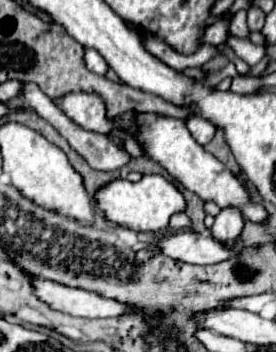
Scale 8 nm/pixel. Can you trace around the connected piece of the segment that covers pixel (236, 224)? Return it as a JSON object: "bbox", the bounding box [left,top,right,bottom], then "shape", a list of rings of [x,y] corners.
{"bbox":[210,206,244,244],"shape":[[[226,206],[226,208],[220,208],[220,212],[216,214],[216,220],[210,232],[216,240],[224,244],[234,244],[234,240],[238,240],[242,234],[242,226],[244,226],[244,218],[240,210],[234,206]]]}

